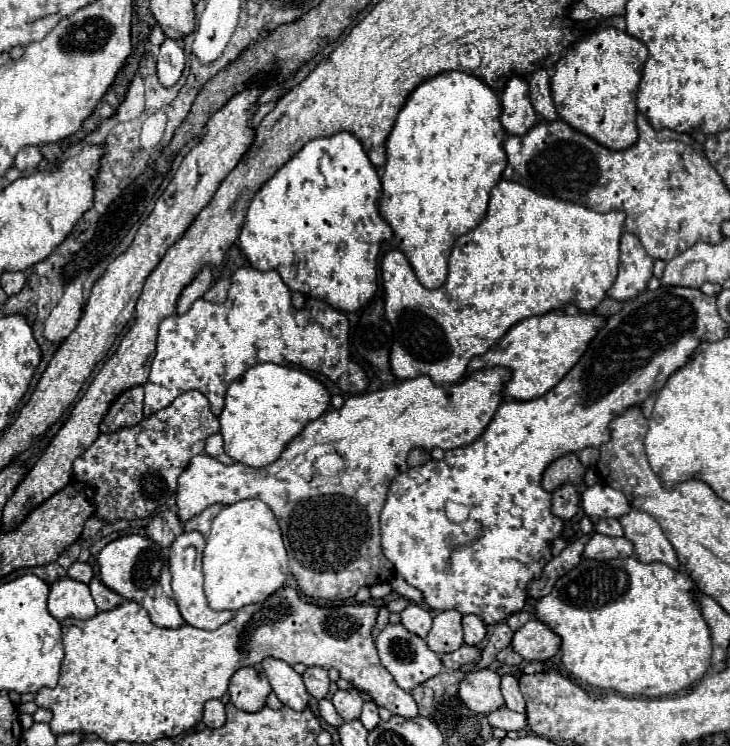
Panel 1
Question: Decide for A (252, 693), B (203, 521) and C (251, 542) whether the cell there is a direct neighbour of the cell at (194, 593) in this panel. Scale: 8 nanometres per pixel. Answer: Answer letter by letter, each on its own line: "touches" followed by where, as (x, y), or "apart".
A: apart
B: touches (197, 531)
C: touches (203, 584)

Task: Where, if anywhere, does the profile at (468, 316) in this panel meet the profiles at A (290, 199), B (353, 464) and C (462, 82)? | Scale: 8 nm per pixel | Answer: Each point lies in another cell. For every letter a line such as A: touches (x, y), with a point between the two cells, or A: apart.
A: touches (378, 267)
B: touches (431, 379)
C: touches (452, 247)

